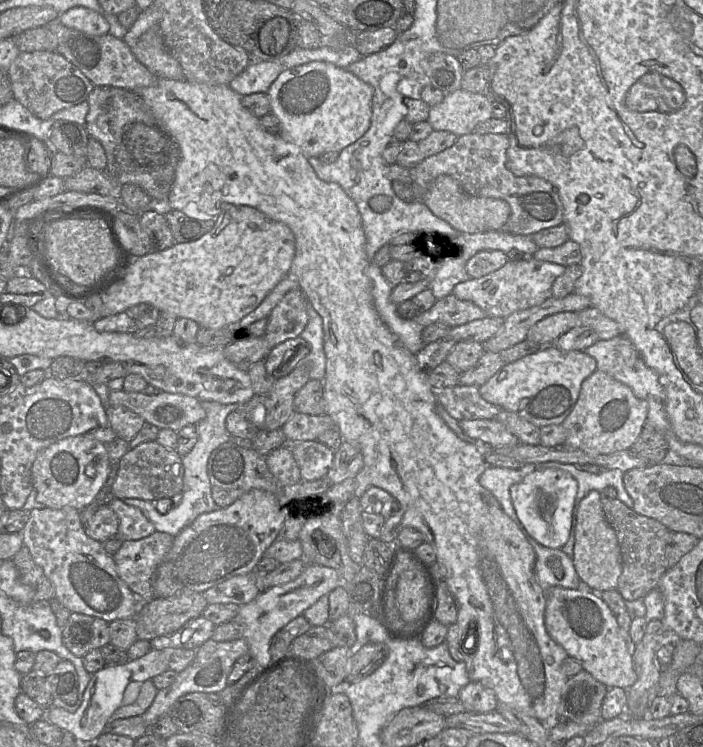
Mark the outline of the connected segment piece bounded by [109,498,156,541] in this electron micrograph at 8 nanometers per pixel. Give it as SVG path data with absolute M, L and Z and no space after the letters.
M114 498L109 505L118 517L117 535L123 541L140 540L152 535L154 525L144 516L140 509L127 505L121 499Z

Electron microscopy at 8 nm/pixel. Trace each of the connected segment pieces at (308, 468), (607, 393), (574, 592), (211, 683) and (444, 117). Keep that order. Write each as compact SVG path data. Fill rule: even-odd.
M318 440L291 443L290 450L305 481L325 477L333 464L334 451Z
M596 370L583 381L575 406L561 423L566 430L564 445L589 455L631 450L646 424L647 415L646 400L637 398L628 386L607 373Z
M554 586L545 592L545 597L546 629L569 656L578 660L584 670L607 688L628 689L636 682L631 638L627 640L622 635L613 612L599 595L580 589Z
M243 637L225 642L208 639L195 650L193 662L177 674L174 682L170 686L158 690L151 706L142 715L146 726L150 728L161 715L170 712L170 708L180 697L188 693L219 693L222 691L227 686L227 677L235 661L248 651L249 646Z
M458 89L447 94L443 101L430 107L428 122L433 130L449 131L458 137L474 132L475 127L492 118L491 101L485 94L471 93Z

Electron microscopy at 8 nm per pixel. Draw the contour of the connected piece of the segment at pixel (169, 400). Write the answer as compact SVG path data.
M110 391L110 406L124 406L138 414L146 423L159 429L178 432L188 425L197 425L206 417L198 399L161 392L150 396L138 392Z

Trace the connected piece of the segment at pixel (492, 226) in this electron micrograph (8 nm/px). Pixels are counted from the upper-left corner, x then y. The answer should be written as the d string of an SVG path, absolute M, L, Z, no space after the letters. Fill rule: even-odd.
M440 175L432 182L422 202L437 217L453 228L465 233L481 233L500 230L510 216L508 203L501 199L475 197L465 193L457 181L449 175Z

